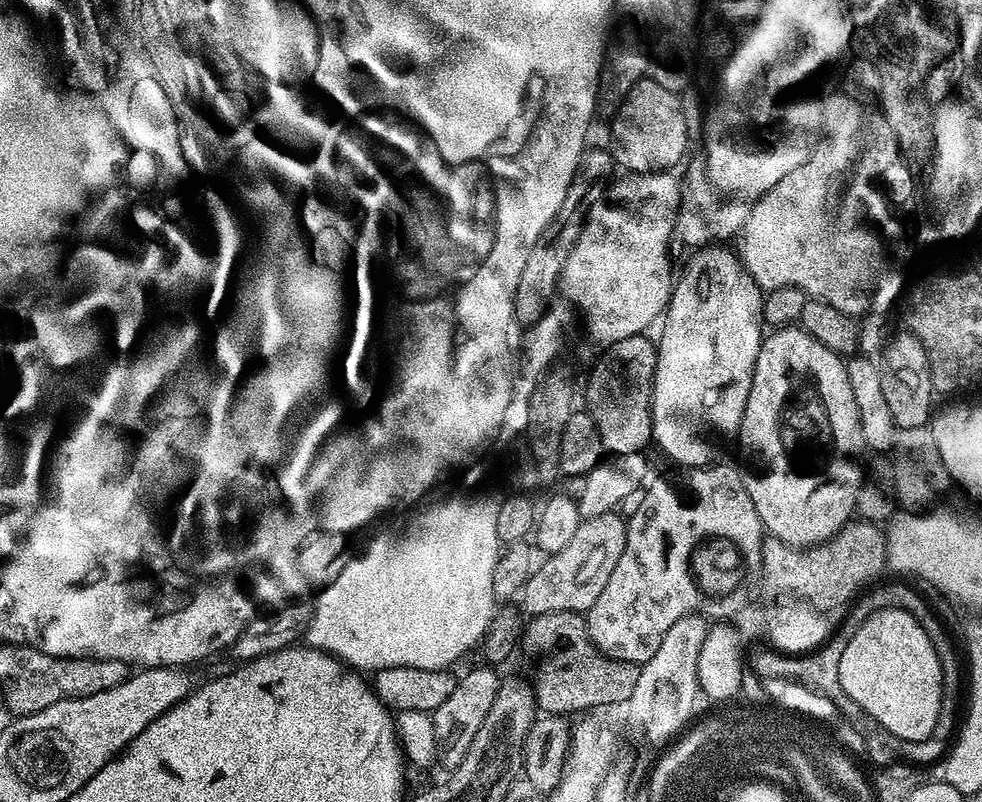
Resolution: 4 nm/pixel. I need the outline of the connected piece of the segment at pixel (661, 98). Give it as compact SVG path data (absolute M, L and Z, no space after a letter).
M650 78L639 80L630 90L622 106L611 117L613 161L628 174L666 172L675 169L676 163L688 148L688 120L684 117L684 104L679 95Z

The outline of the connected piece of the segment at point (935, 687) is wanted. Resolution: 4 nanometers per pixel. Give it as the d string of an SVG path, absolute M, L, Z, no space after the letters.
M904 609L878 610L858 626L848 644L848 652L843 652L838 662L838 682L841 691L860 708L861 713L865 717L868 715L869 721L884 727L890 734L910 742L926 740L932 736L942 702L942 666L930 638Z

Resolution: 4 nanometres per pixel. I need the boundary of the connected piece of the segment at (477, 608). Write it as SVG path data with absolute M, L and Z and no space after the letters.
M456 492L453 496L444 496L441 500L434 501L433 504L425 503L419 509L421 512L417 516L412 516L405 522L401 532L388 532L385 536L374 537L353 560L349 559L345 563L338 578L334 578L327 586L320 589L315 597L312 621L306 637L307 647L327 652L329 656L335 656L341 664L364 674L375 674L378 670L386 670L394 666L410 666L418 670L447 669L452 666L448 664L454 663L459 656L466 655L472 647L475 649L483 641L491 620L498 611L498 602L494 598L494 566L502 551L502 543L497 531L500 503L499 499L483 496L480 492Z

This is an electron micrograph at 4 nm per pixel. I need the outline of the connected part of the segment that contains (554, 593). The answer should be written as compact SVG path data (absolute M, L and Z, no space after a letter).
M615 511L602 516L585 519L578 526L578 534L563 550L551 553L541 563L540 569L526 582L518 597L518 608L525 617L554 614L555 612L579 612L586 614L594 602L598 602L602 590L606 590L606 582L610 582L610 574L614 574L614 566L618 566L618 558L622 558L622 550L626 546L625 517L618 516Z

